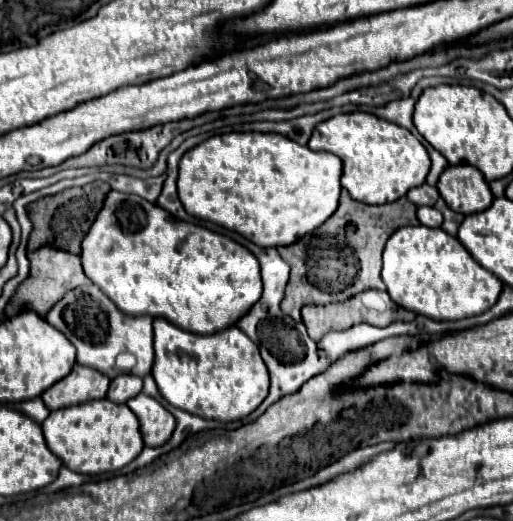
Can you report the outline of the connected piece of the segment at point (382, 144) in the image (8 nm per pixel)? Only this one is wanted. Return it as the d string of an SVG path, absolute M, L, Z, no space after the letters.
M362 111L322 121L314 129L308 149L338 155L343 166L341 186L354 201L366 205L384 205L404 197L412 187L426 181L430 169L430 157L424 145L410 131Z

